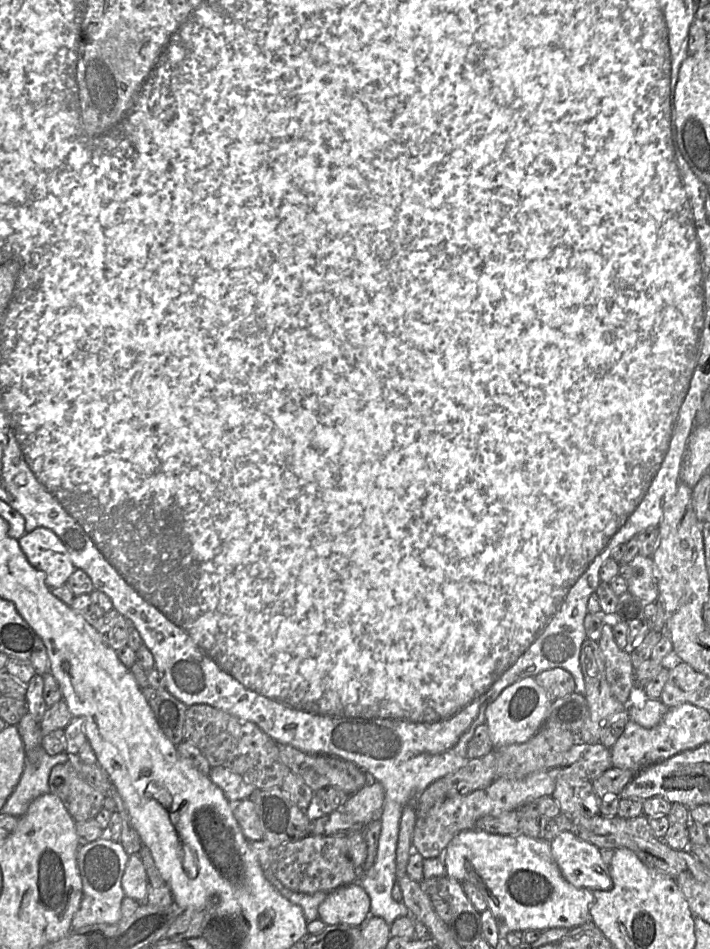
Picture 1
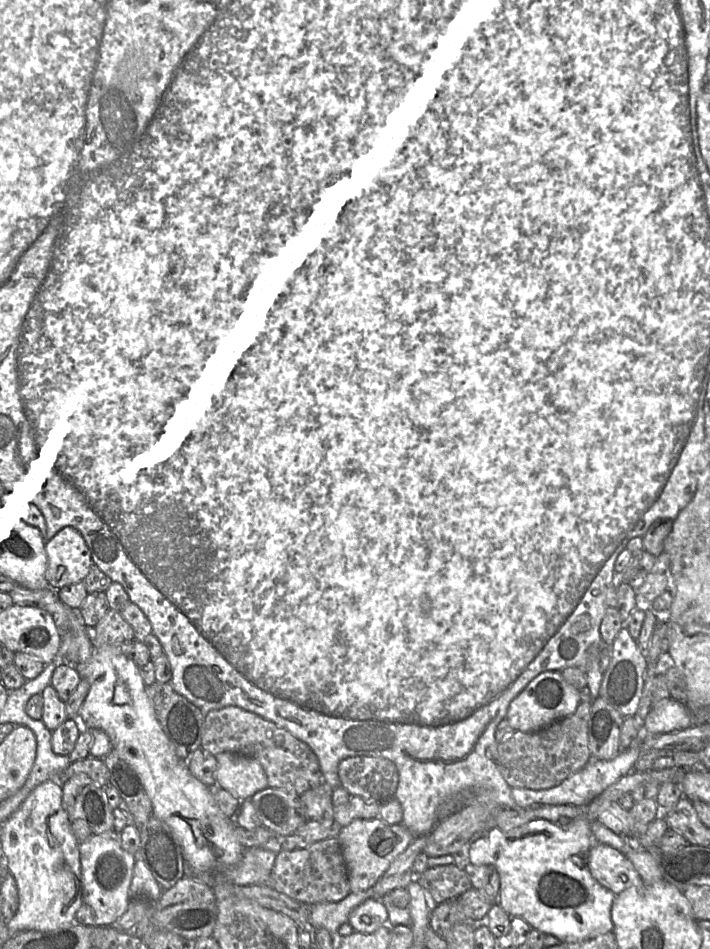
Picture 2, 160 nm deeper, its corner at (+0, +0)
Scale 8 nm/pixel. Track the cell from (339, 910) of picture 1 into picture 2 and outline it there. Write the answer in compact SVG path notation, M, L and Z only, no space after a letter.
M367 899L349 915L348 924L355 932L374 933L388 924L388 912L381 900Z

